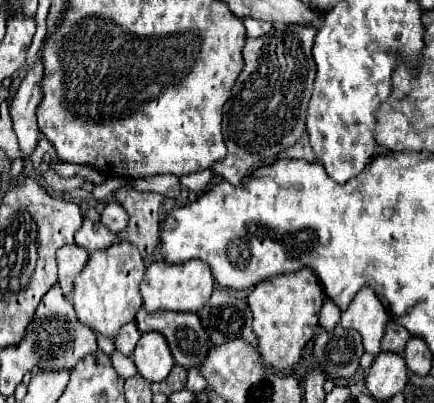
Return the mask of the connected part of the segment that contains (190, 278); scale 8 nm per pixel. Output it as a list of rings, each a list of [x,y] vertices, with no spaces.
[[[188,260],[184,264],[166,264],[166,262],[152,262],[146,270],[146,276],[140,286],[144,308],[148,312],[198,312],[206,302],[208,296],[214,292],[214,280],[210,274],[208,264],[202,260]]]

